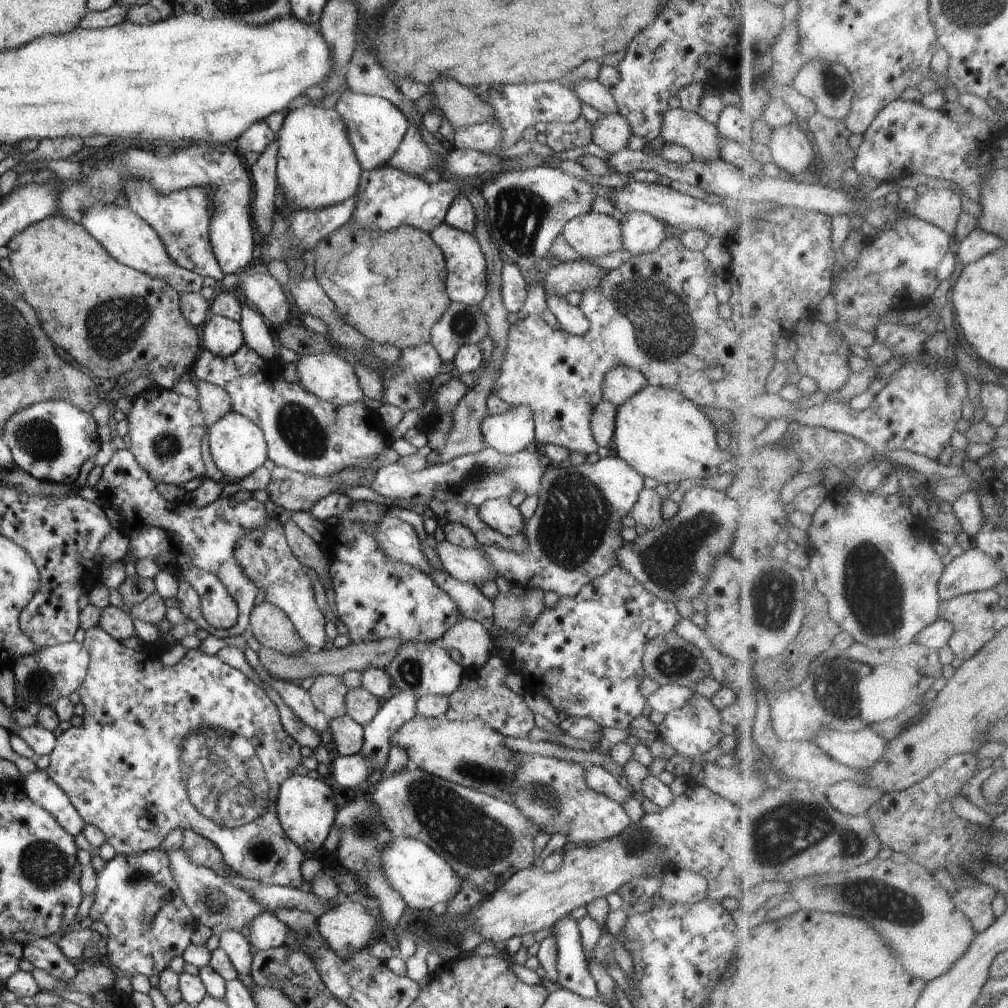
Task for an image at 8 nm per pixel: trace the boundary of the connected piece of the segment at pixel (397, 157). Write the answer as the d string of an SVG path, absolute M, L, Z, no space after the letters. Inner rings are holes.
M409 121L409 125L398 150L392 155L386 165L402 168L408 172L424 175L426 168L434 169L436 155L432 154L429 146L424 142L421 128L416 121Z

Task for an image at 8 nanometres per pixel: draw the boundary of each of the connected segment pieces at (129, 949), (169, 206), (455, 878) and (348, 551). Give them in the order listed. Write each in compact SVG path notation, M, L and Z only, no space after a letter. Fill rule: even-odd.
M160 848L127 855L116 853L102 870L97 871L94 897L89 916L107 937L105 956L114 967L113 990L118 996L130 996L133 992L131 981L137 975L148 978L159 975L172 958L183 956L199 926L184 902L168 855Z
M131 177L125 179L125 205L156 231L156 234L158 234L160 240L164 243L169 257L184 269L191 270L203 278L211 276L214 280L221 282L225 272L218 264L209 241L209 226L213 215L213 208L215 207L211 201L212 197L213 189L211 187L193 186L168 193L167 195L160 195L149 180L142 181L139 179L135 181Z
M394 837L381 856L384 876L401 894L408 908L436 910L449 903L459 891L461 878L452 865L434 852L426 843L406 837Z
M358 501L348 511L337 518L343 524L336 531L327 529L328 550L334 552L334 561L329 564L331 587L334 589L337 606L336 618L342 620L349 630L352 643L377 641L395 638L403 641L424 641L432 643L441 639L456 621L462 619L453 598L446 594L436 583L418 567L394 560L384 554L373 537L373 530L381 516L388 514L386 507L369 501Z

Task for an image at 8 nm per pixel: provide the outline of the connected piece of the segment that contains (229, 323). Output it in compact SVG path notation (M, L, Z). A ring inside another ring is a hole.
M210 314L202 326L201 346L216 356L230 356L245 343L241 324L225 316Z

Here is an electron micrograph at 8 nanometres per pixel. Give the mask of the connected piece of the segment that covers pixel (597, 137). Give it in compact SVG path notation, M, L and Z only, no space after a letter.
M619 112L604 114L593 124L592 142L611 155L627 148L631 134L630 123Z

